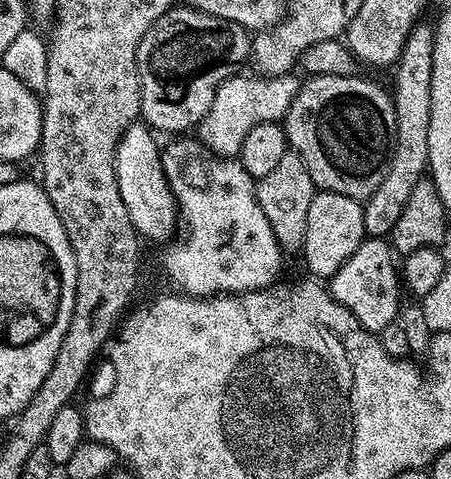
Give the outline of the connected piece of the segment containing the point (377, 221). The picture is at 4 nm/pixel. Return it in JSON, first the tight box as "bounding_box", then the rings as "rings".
{"bounding_box":[363,21,435,237],"rings":[[[420,21],[415,24],[415,28],[409,33],[409,37],[405,41],[405,49],[401,49],[401,57],[393,68],[395,74],[395,91],[393,87],[393,98],[395,101],[395,148],[391,154],[389,161],[389,169],[385,173],[385,181],[381,181],[381,185],[377,185],[377,189],[363,203],[363,216],[365,217],[365,229],[367,235],[371,237],[387,237],[390,236],[391,230],[397,225],[397,220],[401,218],[401,213],[405,209],[406,203],[409,202],[409,196],[413,193],[413,185],[417,185],[429,171],[427,166],[427,158],[429,157],[429,117],[431,116],[431,78],[433,77],[433,45],[435,44],[435,28],[429,22]]]}

